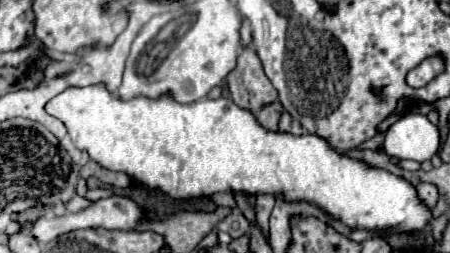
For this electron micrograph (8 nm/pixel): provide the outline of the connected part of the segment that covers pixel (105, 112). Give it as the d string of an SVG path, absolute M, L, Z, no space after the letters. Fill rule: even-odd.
M95 83L89 87L67 87L45 105L45 111L67 127L73 145L79 151L85 151L89 159L109 171L127 173L137 185L151 191L159 189L173 199L199 199L231 191L255 197L273 195L283 201L307 201L329 213L333 219L341 219L343 225L355 231L381 231L383 237L419 233L433 221L431 209L419 199L417 189L407 179L397 177L387 169L371 167L361 159L347 157L333 149L325 137L315 133L293 135L285 131L269 131L249 109L235 105L235 101L229 101L227 97L205 97L195 103L179 103L171 93L165 93L157 99L133 97L123 101L117 93L111 93L105 83Z

